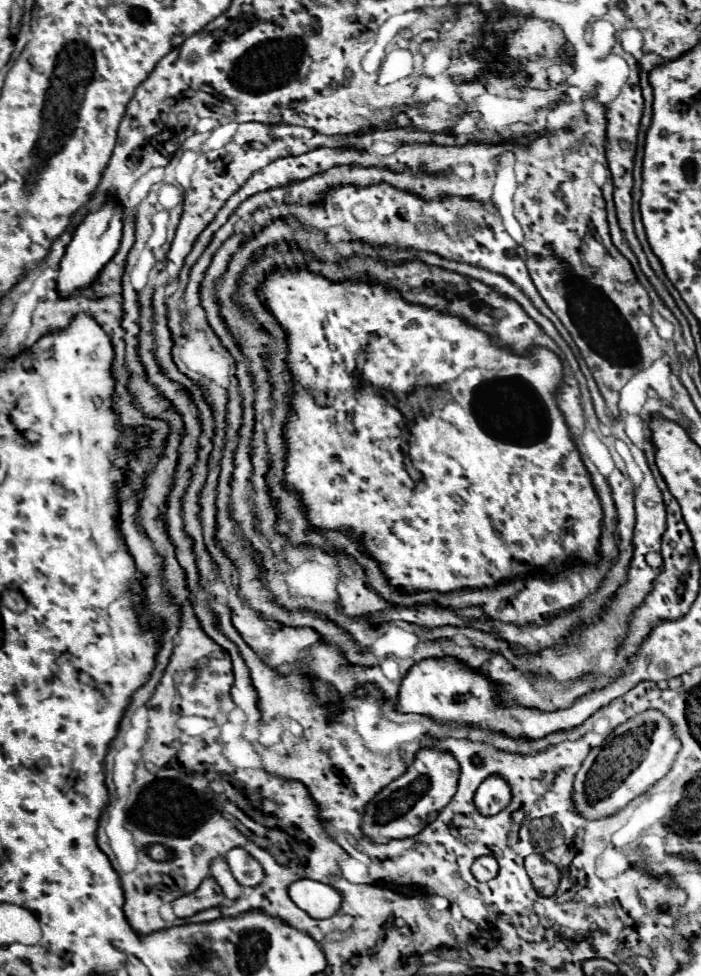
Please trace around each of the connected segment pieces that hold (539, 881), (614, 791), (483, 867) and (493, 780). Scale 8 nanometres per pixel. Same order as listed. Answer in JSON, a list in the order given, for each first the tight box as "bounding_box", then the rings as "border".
[{"bounding_box":[524,853,560,895],"border":[[[533,853],[525,858],[524,866],[540,895],[554,895],[560,873],[552,863],[548,863],[543,855]]]},{"bounding_box":[574,709,682,819],"border":[[[646,709],[618,725],[600,747],[594,747],[574,781],[576,809],[588,819],[608,817],[660,781],[670,769],[682,743],[670,719],[658,709]]]},{"bounding_box":[472,857,498,883],"border":[[[478,857],[472,865],[472,875],[480,883],[490,881],[492,877],[496,877],[496,873],[498,873],[498,863],[494,857]]]},{"bounding_box":[476,775,512,815],"border":[[[490,775],[476,791],[476,807],[480,809],[480,813],[484,815],[496,815],[500,813],[504,807],[508,807],[512,799],[512,789],[508,785],[508,781],[500,775]]]}]

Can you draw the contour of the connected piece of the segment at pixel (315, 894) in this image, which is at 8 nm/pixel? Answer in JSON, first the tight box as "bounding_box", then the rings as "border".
{"bounding_box":[288,879,342,919],"border":[[[312,879],[297,880],[289,886],[288,892],[292,901],[314,919],[332,917],[342,903],[342,897],[336,889]]]}

